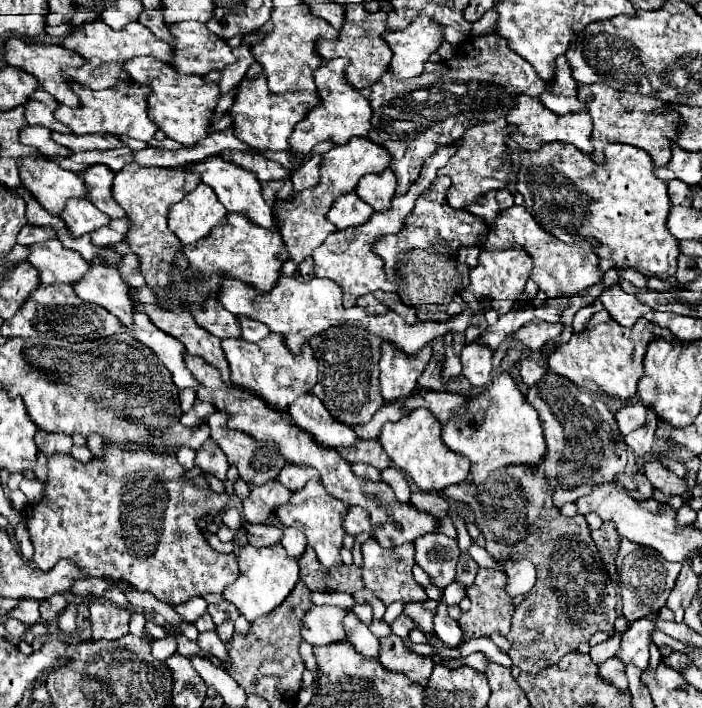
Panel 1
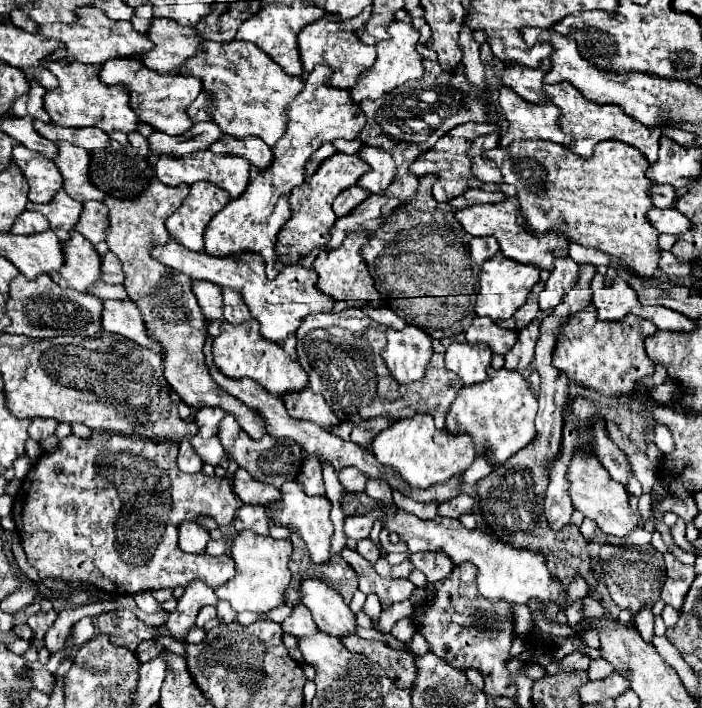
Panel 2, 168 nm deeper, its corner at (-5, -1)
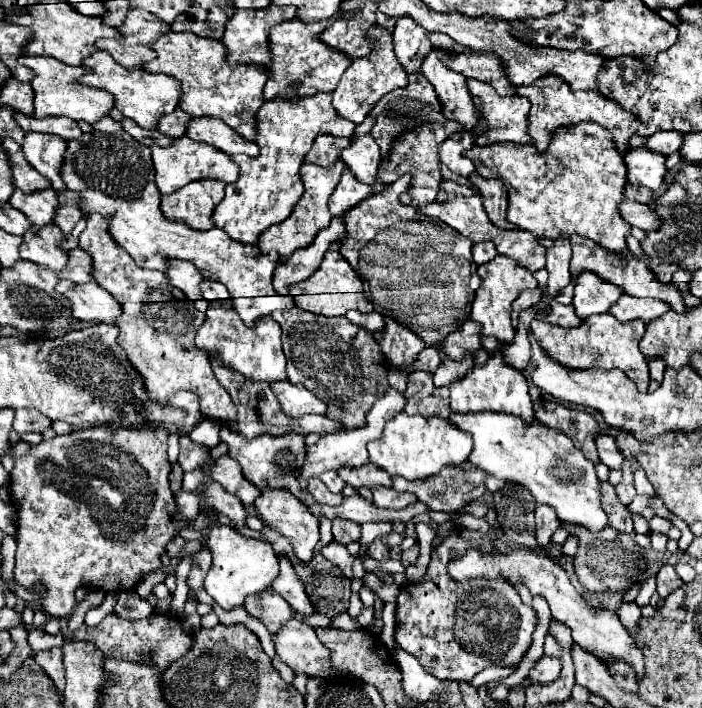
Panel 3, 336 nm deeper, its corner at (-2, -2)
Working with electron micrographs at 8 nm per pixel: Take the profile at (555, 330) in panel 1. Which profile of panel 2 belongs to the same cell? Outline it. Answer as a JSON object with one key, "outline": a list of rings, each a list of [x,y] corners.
{"outline":[[[476,317],[466,331],[466,341],[468,343],[486,343],[494,353],[504,355],[516,341],[516,331],[508,331],[498,327],[492,319],[488,317]]]}

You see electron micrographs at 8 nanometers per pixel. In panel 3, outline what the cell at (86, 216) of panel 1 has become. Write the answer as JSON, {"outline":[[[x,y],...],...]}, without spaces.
{"outline":[[[47,188],[43,192],[33,192],[31,196],[15,190],[9,204],[17,210],[21,210],[37,228],[43,228],[47,224],[55,224],[55,214],[59,210],[59,198],[53,188]]]}

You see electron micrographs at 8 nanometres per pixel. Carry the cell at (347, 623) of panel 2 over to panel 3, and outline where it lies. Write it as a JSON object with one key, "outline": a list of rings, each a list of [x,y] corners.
{"outline":[[[281,558],[281,572],[279,576],[273,580],[273,590],[277,594],[281,594],[297,614],[301,616],[313,616],[317,614],[317,608],[315,604],[311,602],[311,598],[305,594],[305,586],[303,586],[303,580],[297,576],[293,564],[287,560],[287,558]]]}

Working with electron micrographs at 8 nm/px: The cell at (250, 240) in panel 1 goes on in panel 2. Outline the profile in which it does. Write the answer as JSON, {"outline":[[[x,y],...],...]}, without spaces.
{"outline":[[[316,65],[314,71],[306,77],[304,89],[294,97],[290,107],[286,107],[286,119],[288,119],[286,135],[282,135],[282,139],[272,149],[272,153],[274,153],[272,165],[266,171],[258,171],[256,167],[252,167],[250,169],[250,183],[248,183],[246,191],[238,199],[230,199],[226,203],[226,207],[222,207],[222,211],[218,211],[218,215],[214,215],[214,219],[208,225],[206,235],[204,235],[204,251],[206,253],[210,253],[210,255],[236,255],[236,253],[242,253],[242,251],[254,251],[254,253],[260,253],[264,257],[264,261],[266,261],[266,275],[270,279],[274,279],[278,275],[278,271],[274,269],[274,261],[280,259],[276,255],[276,251],[274,251],[276,235],[282,229],[282,225],[290,219],[288,197],[290,197],[292,189],[304,181],[304,165],[306,165],[308,157],[324,141],[334,141],[338,137],[342,137],[342,139],[356,139],[356,137],[360,137],[360,133],[362,133],[362,129],[366,125],[366,117],[364,117],[362,109],[350,101],[350,93],[344,91],[344,89],[334,89],[334,87],[326,85],[328,75],[332,75],[330,67]]]}

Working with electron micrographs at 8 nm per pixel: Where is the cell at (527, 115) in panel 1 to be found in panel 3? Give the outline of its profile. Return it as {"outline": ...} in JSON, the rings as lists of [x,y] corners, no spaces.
{"outline":[[[467,80],[467,88],[471,94],[479,96],[483,102],[483,116],[487,120],[487,130],[477,138],[477,144],[493,144],[493,142],[517,142],[531,144],[529,136],[529,100],[523,96],[503,98],[491,88],[491,84],[483,84],[479,80]]]}

